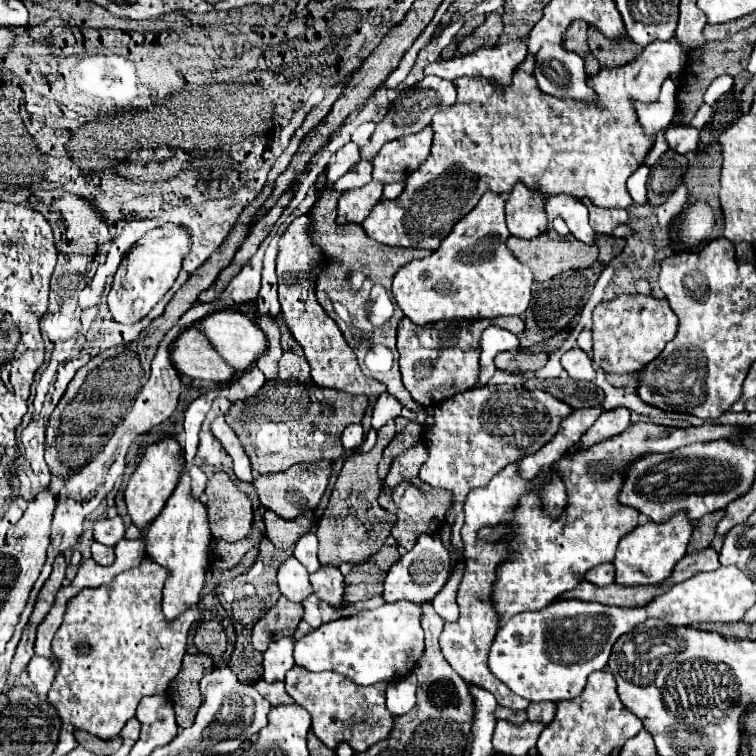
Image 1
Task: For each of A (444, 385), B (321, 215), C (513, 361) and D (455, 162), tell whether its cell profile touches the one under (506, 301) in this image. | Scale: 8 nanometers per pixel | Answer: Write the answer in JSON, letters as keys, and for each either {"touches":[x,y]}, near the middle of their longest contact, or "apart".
{"A":{"touches":[459,318]},"B":{"touches":[407,263]},"C":"apart","D":{"touches":[468,213]}}

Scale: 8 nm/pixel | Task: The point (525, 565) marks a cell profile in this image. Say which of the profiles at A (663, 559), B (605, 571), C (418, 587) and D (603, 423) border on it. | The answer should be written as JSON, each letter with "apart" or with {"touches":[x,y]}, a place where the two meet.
{"A":{"touches":[621,538]},"B":{"touches":[595,566]},"C":"apart","D":{"touches":[603,440]}}

